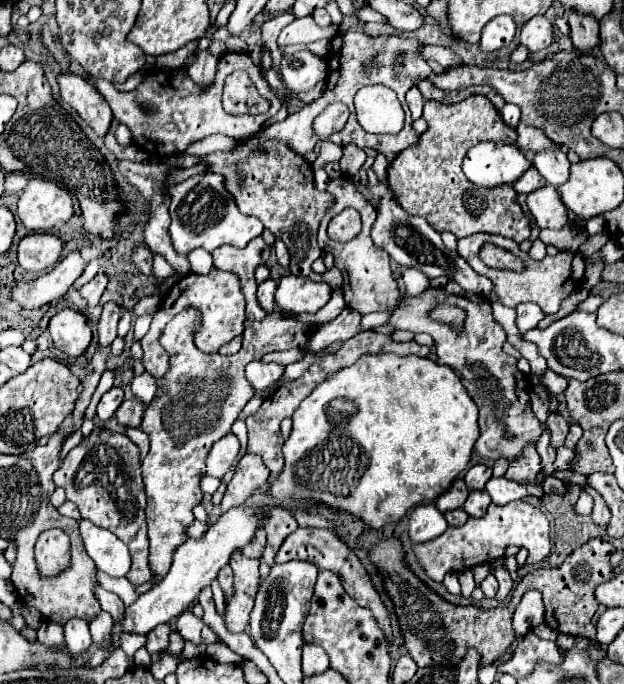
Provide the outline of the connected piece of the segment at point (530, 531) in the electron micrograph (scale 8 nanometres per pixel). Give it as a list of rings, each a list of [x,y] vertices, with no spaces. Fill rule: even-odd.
[[[512,501],[502,507],[492,503],[484,517],[480,517],[480,519],[470,517],[462,527],[448,527],[438,539],[420,543],[420,545],[412,545],[412,551],[418,559],[418,563],[422,565],[422,569],[426,571],[426,575],[432,581],[442,583],[446,573],[460,573],[460,571],[472,569],[476,565],[482,565],[482,563],[492,563],[494,559],[504,555],[504,549],[508,545],[526,547],[528,565],[544,561],[550,553],[550,523],[548,523],[546,515],[538,507],[534,507],[526,501]]]

